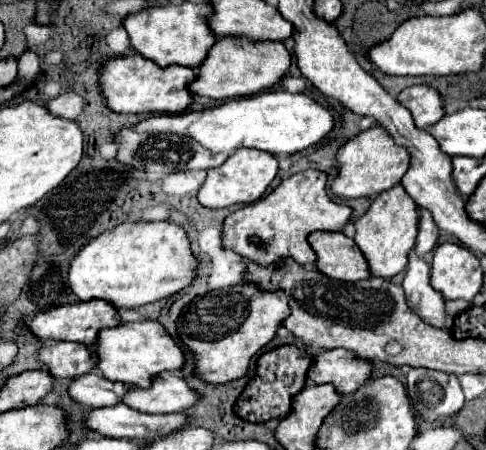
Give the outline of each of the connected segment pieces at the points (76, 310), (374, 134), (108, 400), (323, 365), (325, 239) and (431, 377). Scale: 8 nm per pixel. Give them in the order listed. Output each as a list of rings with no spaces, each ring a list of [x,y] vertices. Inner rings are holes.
[[[90,300],[90,302],[78,302],[78,304],[62,304],[58,308],[46,310],[46,312],[36,312],[24,316],[22,324],[40,340],[72,340],[72,342],[82,342],[86,346],[96,342],[98,330],[100,328],[112,328],[118,326],[122,320],[118,318],[116,308],[108,308],[104,300]]]
[[[368,128],[356,138],[350,138],[336,152],[336,170],[338,176],[332,182],[332,192],[340,198],[362,198],[372,194],[382,194],[400,182],[408,170],[408,152],[402,146],[392,144],[392,138],[380,128]]]
[[[88,372],[74,378],[68,384],[68,396],[84,406],[98,408],[98,406],[112,406],[122,402],[122,394],[128,390],[128,384],[104,380],[98,372]]]
[[[334,348],[316,354],[306,378],[312,384],[332,384],[336,392],[350,394],[358,384],[370,378],[370,372],[370,362],[356,360],[356,356],[352,356],[352,352],[344,352],[344,348]]]
[[[312,232],[308,242],[316,252],[316,268],[324,276],[344,282],[356,282],[370,276],[368,264],[356,242],[342,232]]]
[[[414,368],[406,376],[412,408],[426,422],[454,416],[464,406],[464,394],[454,374]]]

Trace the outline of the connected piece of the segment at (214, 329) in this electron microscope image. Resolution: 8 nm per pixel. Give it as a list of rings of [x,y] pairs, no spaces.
[[[238,284],[194,298],[182,308],[176,326],[178,338],[194,354],[196,378],[208,384],[226,384],[246,376],[248,362],[276,336],[288,312],[284,292],[262,292],[252,284]]]

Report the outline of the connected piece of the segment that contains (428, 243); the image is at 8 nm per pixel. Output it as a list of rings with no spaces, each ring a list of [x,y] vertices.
[[[418,208],[418,210],[420,210],[420,220],[418,220],[418,236],[416,236],[414,250],[418,254],[426,254],[436,246],[438,228],[436,228],[428,210],[424,210],[424,208]]]

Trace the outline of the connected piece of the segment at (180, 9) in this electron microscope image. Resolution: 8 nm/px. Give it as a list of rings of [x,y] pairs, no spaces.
[[[180,2],[180,4],[164,4],[164,6],[150,6],[140,12],[132,12],[122,20],[124,30],[128,32],[130,46],[146,60],[152,60],[160,66],[180,64],[196,68],[200,60],[204,60],[208,48],[216,42],[212,30],[208,28],[206,20],[212,8],[208,4],[194,4],[194,2]]]

